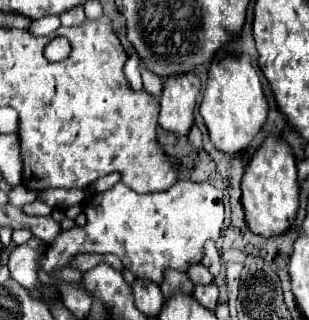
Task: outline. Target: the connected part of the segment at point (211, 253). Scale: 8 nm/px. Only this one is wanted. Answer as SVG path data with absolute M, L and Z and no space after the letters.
M209 241L209 243L205 245L205 253L203 253L201 263L211 271L213 277L219 275L219 271L221 271L221 263L219 263L219 253L217 253L217 247L215 247L213 241Z

